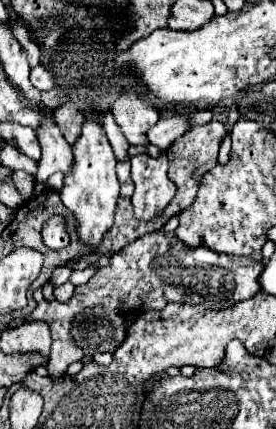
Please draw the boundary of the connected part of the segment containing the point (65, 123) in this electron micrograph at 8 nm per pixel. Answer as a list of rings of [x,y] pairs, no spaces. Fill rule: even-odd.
[[[65,103],[55,109],[55,123],[59,125],[63,137],[73,145],[81,135],[85,115],[75,107],[75,103]]]

